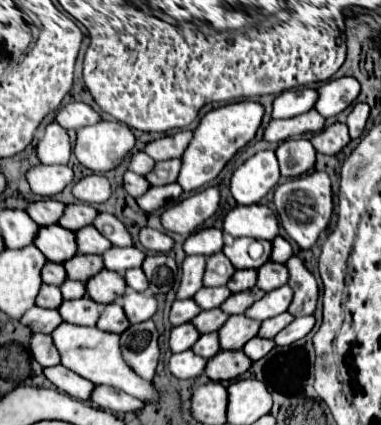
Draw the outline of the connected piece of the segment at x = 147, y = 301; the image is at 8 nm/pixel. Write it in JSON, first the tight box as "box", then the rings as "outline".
{"box":[120,291,158,323],"outline":[[[124,291],[124,295],[120,297],[120,305],[122,305],[126,317],[130,319],[130,323],[142,323],[142,321],[150,319],[158,307],[154,297],[142,295],[138,291]]]}

